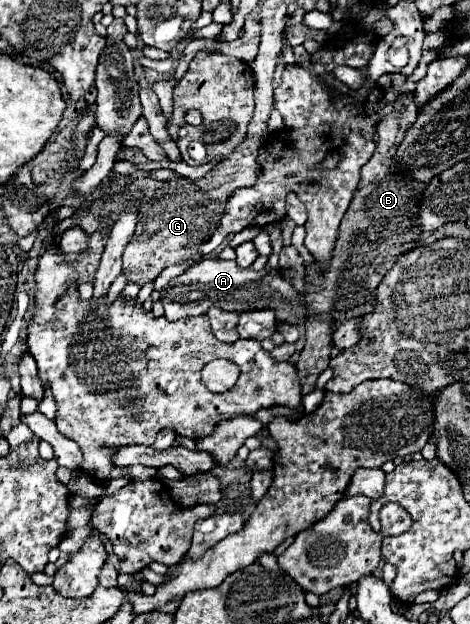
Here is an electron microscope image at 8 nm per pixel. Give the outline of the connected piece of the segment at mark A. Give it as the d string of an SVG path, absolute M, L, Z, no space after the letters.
M276 252L270 254L266 268L260 272L254 272L252 268L240 268L234 260L204 258L198 264L192 264L184 274L170 280L164 290L160 290L160 302L166 310L164 316L168 320L180 320L186 316L206 314L208 308L212 308L212 306L222 308L222 310L232 310L232 312L272 308L278 312L280 322L294 324L298 292L294 290L294 286L286 278L268 276L270 268L280 268Z

